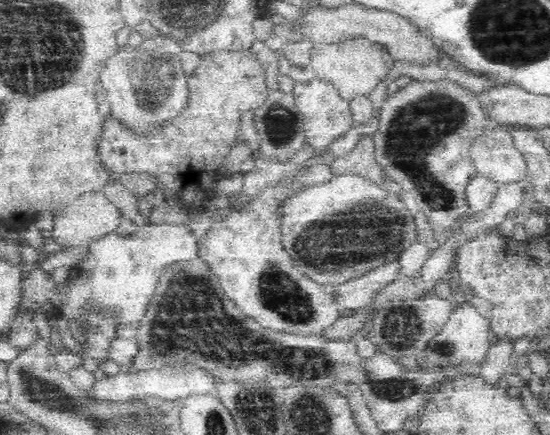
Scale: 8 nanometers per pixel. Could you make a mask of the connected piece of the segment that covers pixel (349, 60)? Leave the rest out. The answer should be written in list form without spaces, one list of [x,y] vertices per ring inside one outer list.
[[[360,35],[332,44],[314,43],[309,66],[316,77],[330,81],[339,91],[341,98],[349,102],[356,96],[369,96],[380,82],[384,82],[392,70],[393,60],[386,47]]]

